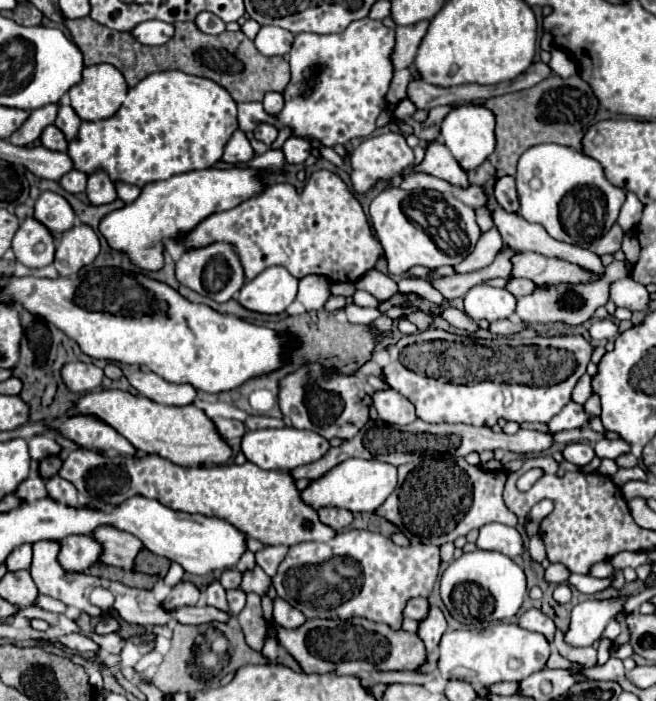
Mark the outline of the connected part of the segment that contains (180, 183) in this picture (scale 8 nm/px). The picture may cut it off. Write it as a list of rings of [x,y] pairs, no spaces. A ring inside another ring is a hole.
[[[229,168],[229,170],[193,170],[185,174],[171,176],[161,182],[149,182],[141,188],[137,200],[125,204],[119,210],[105,214],[99,222],[99,232],[107,240],[107,244],[125,254],[135,268],[157,272],[163,268],[163,240],[179,240],[189,234],[197,222],[205,220],[213,212],[231,210],[247,198],[259,194],[263,190],[261,180],[257,176],[259,170],[249,168]]]

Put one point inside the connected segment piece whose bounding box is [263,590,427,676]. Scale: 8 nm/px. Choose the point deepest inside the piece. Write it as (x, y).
(352, 646)

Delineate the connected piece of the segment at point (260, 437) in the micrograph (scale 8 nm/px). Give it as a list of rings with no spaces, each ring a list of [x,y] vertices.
[[[281,428],[281,430],[255,430],[247,432],[241,442],[241,450],[249,462],[257,464],[263,470],[293,470],[303,464],[311,464],[325,456],[331,448],[329,440],[321,438],[317,432],[311,430],[297,430],[297,428]]]

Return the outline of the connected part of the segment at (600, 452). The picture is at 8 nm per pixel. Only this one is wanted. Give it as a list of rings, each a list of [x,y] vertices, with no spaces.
[[[603,438],[603,440],[595,442],[593,450],[599,458],[617,458],[621,454],[627,454],[631,450],[631,446],[619,438]]]

